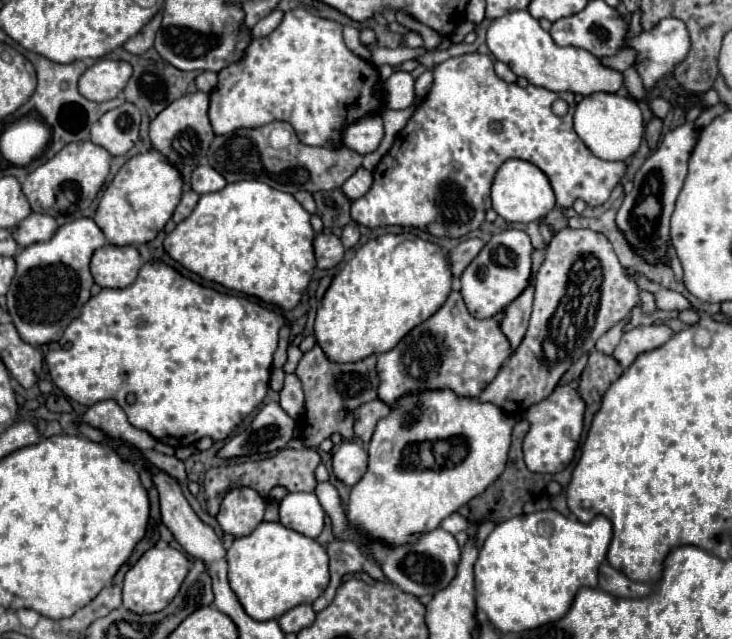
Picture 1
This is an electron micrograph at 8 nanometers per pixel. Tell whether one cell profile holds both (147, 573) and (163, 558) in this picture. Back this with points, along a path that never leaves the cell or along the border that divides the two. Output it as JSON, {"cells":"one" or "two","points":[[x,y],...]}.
{"cells":"one","points":[[156,564]]}

